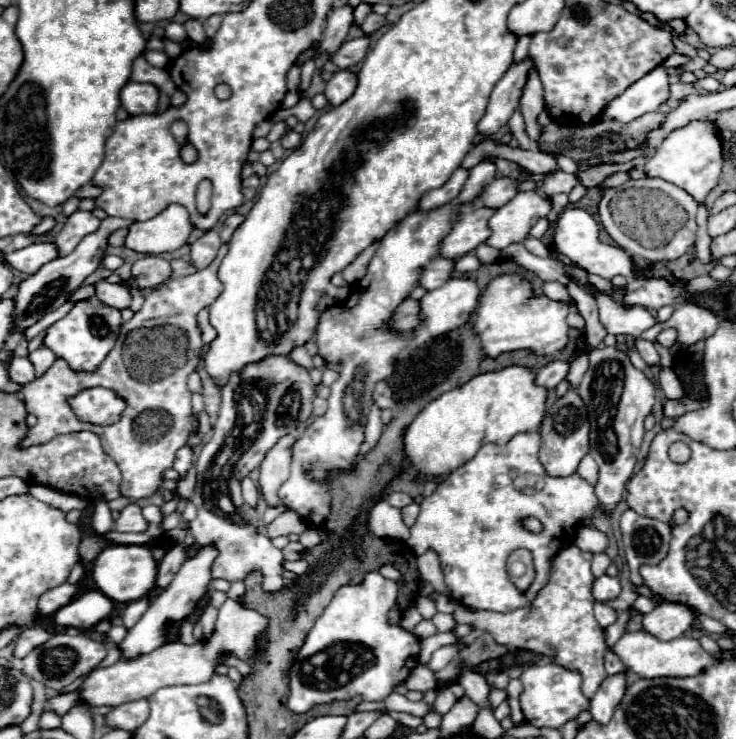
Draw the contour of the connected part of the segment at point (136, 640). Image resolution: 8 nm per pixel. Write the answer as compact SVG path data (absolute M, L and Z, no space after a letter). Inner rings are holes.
M192 535L186 537L184 541L184 551L186 551L186 561L182 563L182 567L178 569L178 573L174 575L172 583L162 591L162 595L148 607L148 611L142 615L142 619L128 631L126 639L120 643L120 649L122 649L122 659L132 659L136 655L142 655L142 653L150 653L154 651L156 647L164 645L166 643L166 635L168 635L168 629L170 629L170 623L178 623L182 619L186 619L188 615L194 613L196 609L196 603L202 599L202 595L206 593L208 585L212 583L212 563L214 559L218 557L218 549L214 543L210 545L198 545ZM196 545L196 553L190 555L190 547Z

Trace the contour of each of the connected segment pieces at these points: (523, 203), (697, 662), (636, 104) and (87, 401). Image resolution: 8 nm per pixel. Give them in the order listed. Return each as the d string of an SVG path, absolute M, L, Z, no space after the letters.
M526 191L514 195L506 205L494 211L488 221L492 235L486 243L494 249L504 249L510 243L524 241L530 227L550 213L550 203L538 197L536 191Z
M626 631L612 647L610 647L622 663L628 667L628 671L634 671L642 679L656 679L656 677L688 677L696 675L700 669L718 663L718 659L710 657L696 639L692 637L678 637L672 641L660 641L652 639L646 631Z
M656 67L640 81L636 81L632 87L628 87L624 95L608 103L608 107L602 111L602 121L614 119L620 123L630 123L632 119L638 119L644 113L658 111L658 107L666 103L670 97L668 85L670 83L666 69Z
M106 387L84 389L68 397L68 403L82 423L94 425L112 425L122 417L122 411L126 409L126 401Z

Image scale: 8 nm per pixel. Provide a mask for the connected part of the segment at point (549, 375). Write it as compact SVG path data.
M552 361L536 373L534 383L540 387L546 387L546 389L554 389L566 377L568 367L570 367L568 361Z

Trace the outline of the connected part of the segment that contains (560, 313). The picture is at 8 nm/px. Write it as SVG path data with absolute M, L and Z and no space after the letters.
M504 273L504 275L494 277L490 281L490 285L486 287L486 291L482 293L478 309L476 309L476 321L474 321L472 333L478 337L480 347L482 347L482 351L488 357L498 357L502 353L522 351L522 349L524 351L532 351L536 355L552 355L552 353L560 351L566 345L566 341L568 341L566 317L568 317L568 311L570 311L572 303L576 303L576 301L574 299L570 299L570 301L552 301L546 295L536 297L532 293L532 285L522 275L518 275L518 273Z

